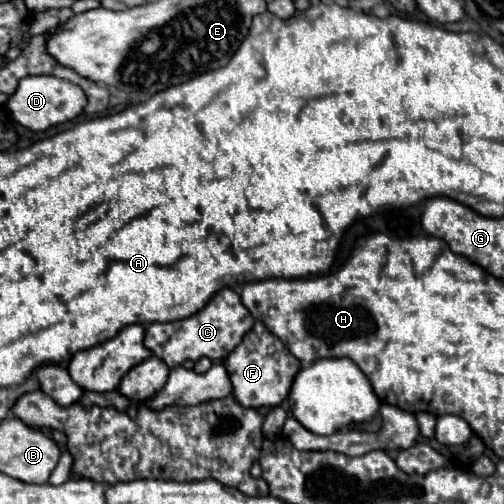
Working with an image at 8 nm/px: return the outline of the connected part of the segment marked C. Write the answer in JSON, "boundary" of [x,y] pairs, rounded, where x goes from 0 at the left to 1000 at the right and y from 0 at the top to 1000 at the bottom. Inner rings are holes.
{"boundary":[[[440,571],[397,619],[361,635],[361,655],[357,639],[294,643],[286,687],[317,706],[333,722],[333,730],[349,730],[365,714],[393,714],[401,706],[417,714],[444,714],[480,679],[484,663],[500,655],[504,639],[508,631],[480,603],[476,583],[460,571]]]}

